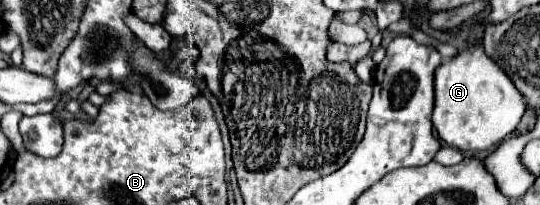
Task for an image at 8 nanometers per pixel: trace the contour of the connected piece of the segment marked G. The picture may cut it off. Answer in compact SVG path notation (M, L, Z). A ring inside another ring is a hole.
M480 40L458 52L452 60L442 62L434 72L432 124L438 130L438 136L460 152L482 152L496 146L516 130L524 112L524 96L510 76L486 56Z

